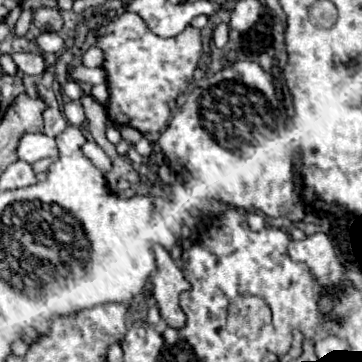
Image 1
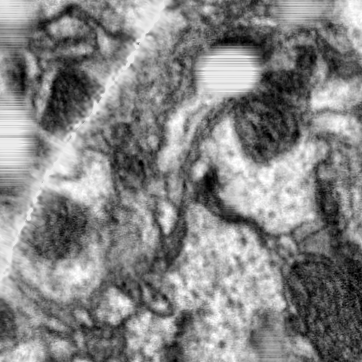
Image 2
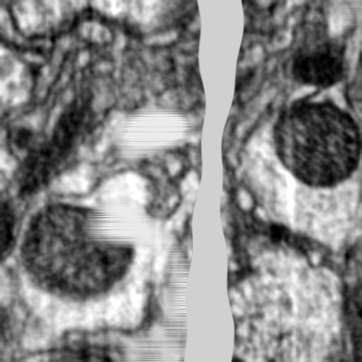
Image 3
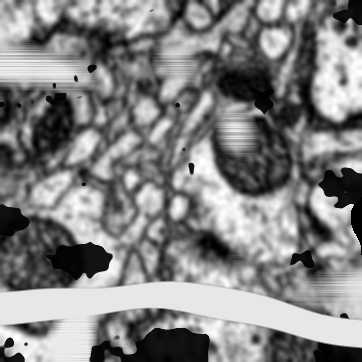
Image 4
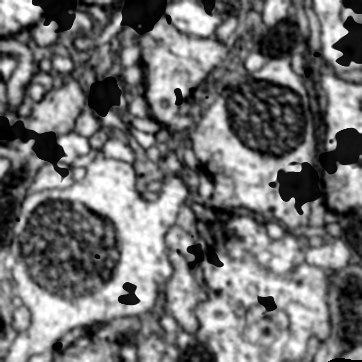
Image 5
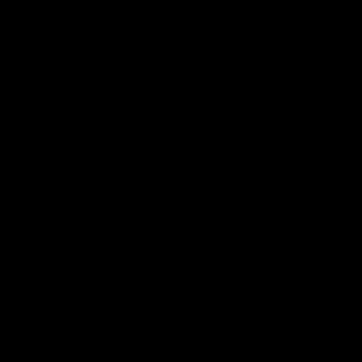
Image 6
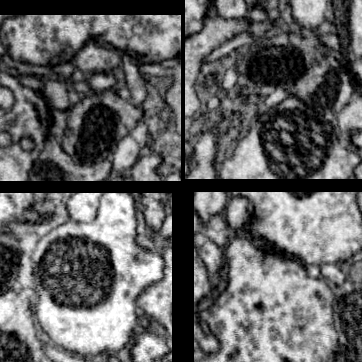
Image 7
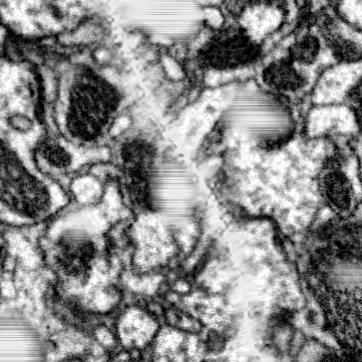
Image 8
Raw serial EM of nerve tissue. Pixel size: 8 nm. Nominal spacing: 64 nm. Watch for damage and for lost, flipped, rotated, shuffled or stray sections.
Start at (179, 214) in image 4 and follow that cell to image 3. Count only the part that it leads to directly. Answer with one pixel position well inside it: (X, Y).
(244, 198)

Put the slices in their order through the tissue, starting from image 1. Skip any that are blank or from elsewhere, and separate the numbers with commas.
1, 5, 3, 4, 7, 2, 8

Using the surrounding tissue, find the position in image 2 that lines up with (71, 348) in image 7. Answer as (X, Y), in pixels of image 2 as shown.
(43, 304)

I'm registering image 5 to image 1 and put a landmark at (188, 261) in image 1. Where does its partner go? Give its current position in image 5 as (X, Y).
(206, 271)

